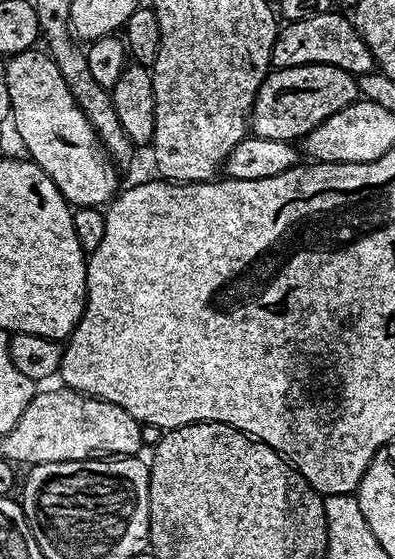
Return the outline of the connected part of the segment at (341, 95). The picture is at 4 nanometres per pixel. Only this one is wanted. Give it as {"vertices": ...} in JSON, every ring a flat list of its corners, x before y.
{"vertices":[[309,64,284,70,272,69,256,92,255,102,251,106,249,130,254,137,265,140,285,140,286,142,302,140,306,138,310,130,317,128,317,124,329,120,329,116,341,112,349,104,357,101,359,97,359,83,356,75,345,72,336,66]]}

